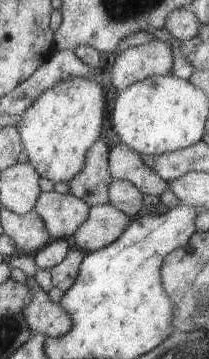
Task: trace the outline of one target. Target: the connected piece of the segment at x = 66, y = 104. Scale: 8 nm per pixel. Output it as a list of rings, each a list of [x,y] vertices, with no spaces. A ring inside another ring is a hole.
[[[67,77],[47,87],[23,111],[16,124],[28,163],[44,179],[67,182],[83,166],[85,153],[101,132],[105,100],[101,86],[93,79]]]

